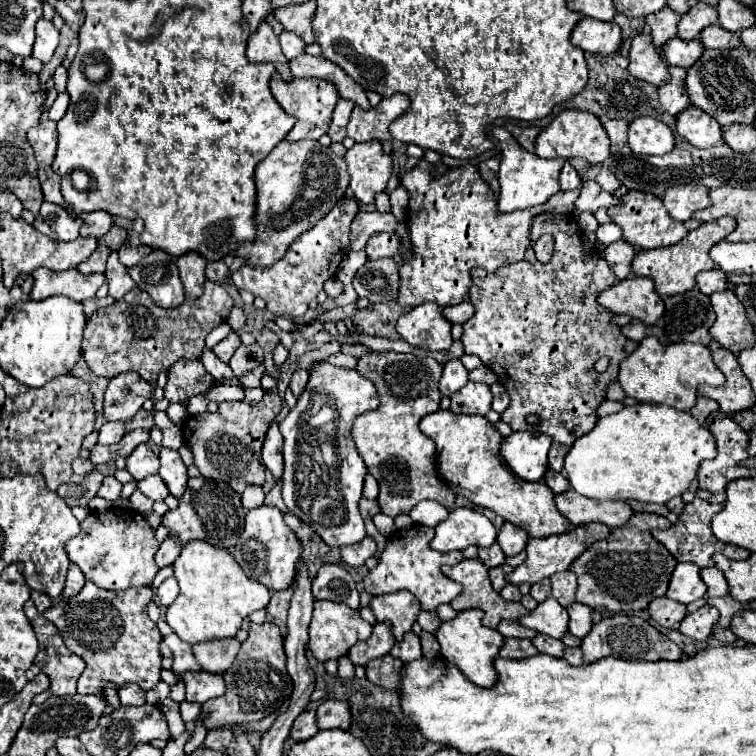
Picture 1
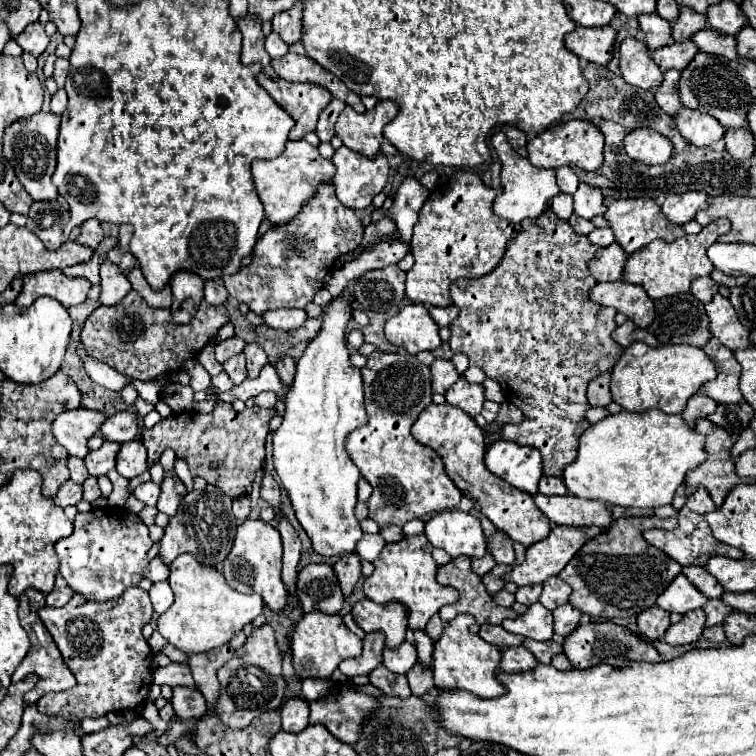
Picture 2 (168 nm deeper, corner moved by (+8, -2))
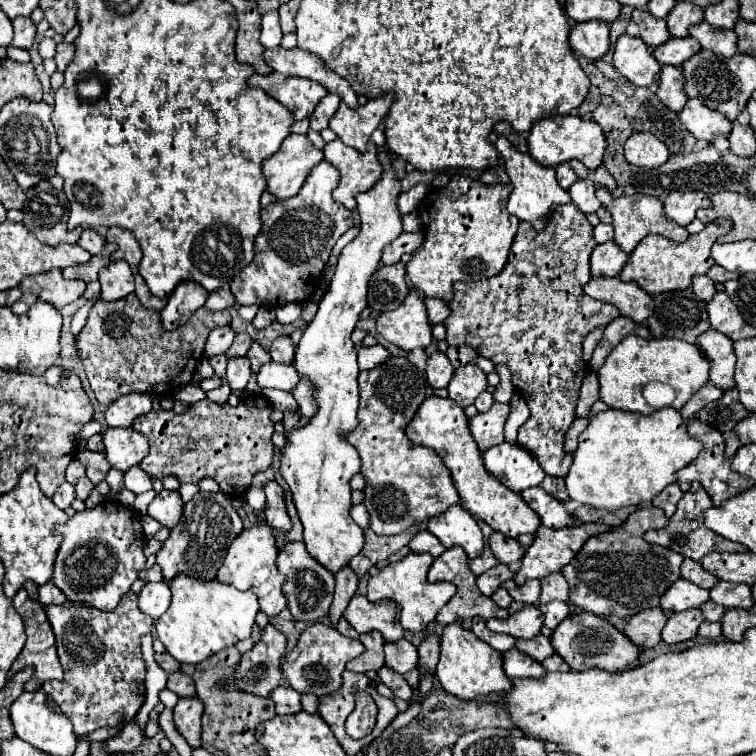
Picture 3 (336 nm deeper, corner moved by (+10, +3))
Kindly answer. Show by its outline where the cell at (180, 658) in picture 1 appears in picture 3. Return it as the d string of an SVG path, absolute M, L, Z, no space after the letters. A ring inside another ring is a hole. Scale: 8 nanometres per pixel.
M182 671L168 677L168 689L174 691L178 697L194 697L194 681L190 675L184 675Z

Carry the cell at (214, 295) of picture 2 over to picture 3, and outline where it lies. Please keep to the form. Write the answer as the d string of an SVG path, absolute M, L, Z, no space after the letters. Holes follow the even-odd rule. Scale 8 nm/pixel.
M218 289L214 293L210 293L208 301L206 301L206 307L210 311L224 311L224 309L230 309L234 305L234 295L230 289Z

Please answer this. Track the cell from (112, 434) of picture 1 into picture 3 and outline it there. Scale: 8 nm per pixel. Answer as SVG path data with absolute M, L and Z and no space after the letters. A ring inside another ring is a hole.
M126 393L114 401L104 417L108 427L132 427L132 421L152 409L152 399L144 393Z

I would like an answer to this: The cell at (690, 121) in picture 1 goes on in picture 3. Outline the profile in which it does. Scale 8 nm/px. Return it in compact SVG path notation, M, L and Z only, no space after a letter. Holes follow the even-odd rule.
M688 99L684 109L678 113L682 125L696 137L704 141L712 141L716 137L728 137L732 123L726 115L708 109L698 99Z

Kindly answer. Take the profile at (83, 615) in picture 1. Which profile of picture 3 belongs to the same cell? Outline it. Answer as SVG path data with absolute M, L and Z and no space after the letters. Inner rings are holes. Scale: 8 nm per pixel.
M128 591L118 607L114 611L100 611L96 607L84 605L84 603L70 603L66 601L64 605L50 605L46 607L48 621L54 629L56 635L56 647L58 647L58 657L60 665L64 669L64 679L62 681L46 681L42 687L44 691L54 699L54 703L62 709L62 713L72 721L74 733L78 737L90 735L98 727L116 727L122 729L126 723L134 719L138 709L142 707L146 699L146 663L142 657L140 649L140 639L142 635L152 631L154 619L146 617L138 609L138 595Z

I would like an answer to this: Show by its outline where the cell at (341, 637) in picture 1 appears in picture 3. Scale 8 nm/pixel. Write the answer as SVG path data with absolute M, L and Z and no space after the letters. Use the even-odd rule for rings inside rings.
M314 623L300 635L298 645L284 657L282 675L290 683L290 687L296 689L298 693L302 695L314 693L316 697L326 697L330 693L336 693L342 687L344 665L362 653L364 653L364 645L360 641L340 635L330 625Z

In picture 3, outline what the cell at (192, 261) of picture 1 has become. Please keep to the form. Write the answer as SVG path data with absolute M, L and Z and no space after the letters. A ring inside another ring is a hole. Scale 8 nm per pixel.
M194 281L180 283L178 289L174 289L174 293L170 295L166 307L160 311L162 327L166 331L178 329L192 317L196 309L200 309L206 303L206 299L208 299L208 291L202 289L202 285Z

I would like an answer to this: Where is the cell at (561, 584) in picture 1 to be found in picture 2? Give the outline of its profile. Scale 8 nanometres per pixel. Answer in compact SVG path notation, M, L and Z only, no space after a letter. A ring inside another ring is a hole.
M552 576L544 582L544 590L542 590L542 596L540 596L540 602L548 608L548 610L554 610L562 604L568 602L570 598L570 586L560 578L560 576Z

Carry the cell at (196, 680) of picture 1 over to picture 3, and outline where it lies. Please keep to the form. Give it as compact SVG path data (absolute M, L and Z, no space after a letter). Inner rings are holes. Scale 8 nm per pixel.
M198 697L180 699L174 707L176 729L192 749L200 747L200 733L202 733L200 717L202 717L202 711L204 711L204 705Z

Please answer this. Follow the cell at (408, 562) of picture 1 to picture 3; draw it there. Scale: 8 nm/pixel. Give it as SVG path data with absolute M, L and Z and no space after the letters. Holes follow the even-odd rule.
M410 553L406 559L398 563L390 563L386 569L382 569L376 577L370 577L368 581L368 601L376 603L382 599L396 601L402 609L402 627L412 633L424 631L434 619L436 613L452 599L456 593L456 587L452 583L434 583L430 585L426 581L426 573L432 565L432 557L428 553Z

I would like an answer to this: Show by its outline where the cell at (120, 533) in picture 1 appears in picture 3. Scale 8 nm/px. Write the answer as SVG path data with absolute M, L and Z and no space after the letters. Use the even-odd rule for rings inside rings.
M104 501L94 509L76 513L60 525L58 531L64 535L64 541L54 563L52 583L72 603L86 603L100 611L114 611L122 595L130 591L130 585L146 567L140 515L118 501Z

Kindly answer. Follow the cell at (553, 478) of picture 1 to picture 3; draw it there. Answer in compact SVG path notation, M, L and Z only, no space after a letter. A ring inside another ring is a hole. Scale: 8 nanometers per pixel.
M546 475L544 481L542 481L542 487L544 487L546 493L550 493L550 495L556 497L556 499L560 499L562 503L568 503L568 501L570 501L570 497L568 497L568 493L566 493L566 487L564 487L564 479Z

